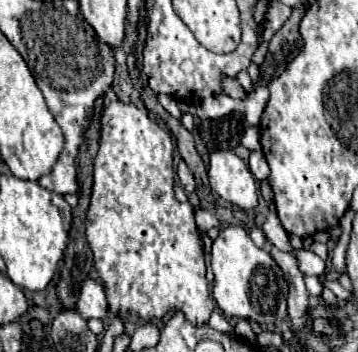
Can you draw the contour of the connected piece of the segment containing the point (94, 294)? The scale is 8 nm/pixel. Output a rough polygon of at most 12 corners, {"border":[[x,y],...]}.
{"border":[[85,279],[79,289],[77,311],[103,319],[107,297],[103,285]]}

